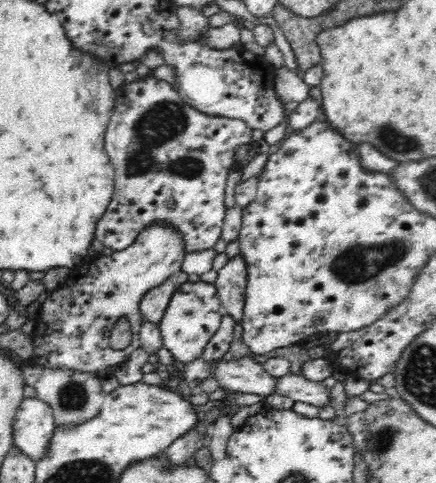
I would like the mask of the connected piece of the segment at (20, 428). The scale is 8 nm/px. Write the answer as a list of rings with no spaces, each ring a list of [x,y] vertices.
[[[36,396],[25,398],[14,422],[14,445],[37,461],[56,428],[52,406]]]

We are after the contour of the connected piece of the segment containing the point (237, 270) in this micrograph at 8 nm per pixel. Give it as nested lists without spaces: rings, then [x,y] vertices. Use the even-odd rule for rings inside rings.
[[[244,253],[232,255],[225,266],[218,271],[215,282],[223,310],[234,315],[238,322],[242,316],[245,304],[247,286],[248,261]]]

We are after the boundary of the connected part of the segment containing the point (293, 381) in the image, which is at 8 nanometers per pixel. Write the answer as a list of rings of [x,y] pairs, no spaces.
[[[285,374],[275,380],[271,394],[286,396],[294,403],[304,402],[318,407],[328,405],[329,388],[303,375]]]

